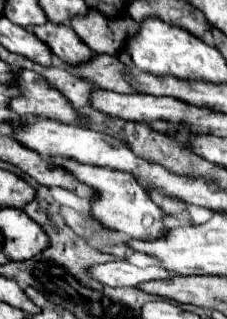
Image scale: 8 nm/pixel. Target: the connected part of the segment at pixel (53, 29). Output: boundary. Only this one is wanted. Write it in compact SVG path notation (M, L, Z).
M48 21L40 27L32 27L32 33L50 47L60 63L62 59L66 59L66 63L78 63L78 59L86 59L86 55L90 55L86 43L82 43L82 39L74 35L74 29L70 25L58 25Z

